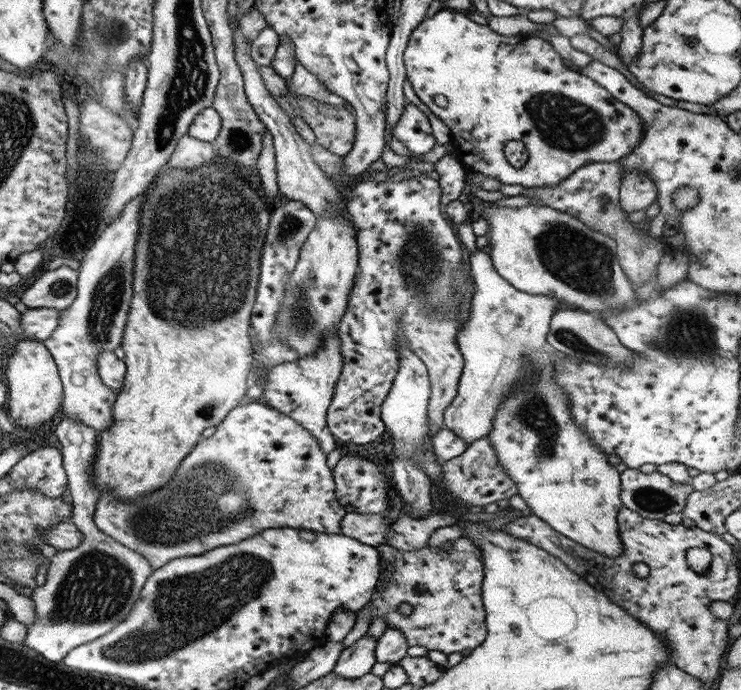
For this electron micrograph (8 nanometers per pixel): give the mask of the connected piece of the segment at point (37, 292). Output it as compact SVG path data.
M68 266L45 271L21 294L20 302L29 308L63 310L76 295L77 272Z

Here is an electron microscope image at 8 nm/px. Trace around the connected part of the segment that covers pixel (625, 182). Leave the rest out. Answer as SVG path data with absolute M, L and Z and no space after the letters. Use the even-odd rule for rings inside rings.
M631 170L621 178L619 187L619 208L629 214L639 212L655 202L653 182L639 170Z

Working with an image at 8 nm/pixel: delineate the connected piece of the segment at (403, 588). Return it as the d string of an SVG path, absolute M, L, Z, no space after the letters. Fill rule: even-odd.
M459 537L452 541L450 550L425 546L422 549L402 551L384 544L376 546L376 550L380 557L380 574L383 574L383 568L389 568L391 575L387 577L387 585L381 591L374 590L366 603L369 609L369 621L377 618L383 620L386 628L397 628L403 634L407 646L423 646L427 650L439 650L446 655L465 648L471 650L483 642L486 627L480 592L484 574L479 546L473 546L471 540ZM403 602L411 605L412 615L409 617L403 617L397 612L397 606Z

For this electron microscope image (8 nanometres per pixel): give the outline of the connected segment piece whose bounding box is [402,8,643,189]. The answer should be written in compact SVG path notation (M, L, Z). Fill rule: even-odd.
M444 8L433 15L423 17L421 22L413 27L402 54L406 79L411 84L415 96L450 130L450 144L453 147L451 155L473 173L493 177L501 184L521 185L527 189L531 187L551 187L551 185L555 185L567 178L575 169L588 163L615 162L629 154L629 151L638 144L641 133L643 133L643 122L631 108L627 108L623 102L613 98L593 79L565 67L561 59L560 53L555 51L551 47L551 43L545 41L543 37L532 36L531 34L501 35L489 29L487 25L477 24L469 20L467 13ZM509 140L517 140L526 148L526 153L528 154L526 163L519 168L513 168L504 157L503 146Z

